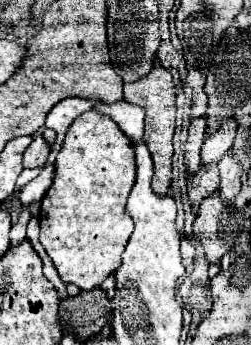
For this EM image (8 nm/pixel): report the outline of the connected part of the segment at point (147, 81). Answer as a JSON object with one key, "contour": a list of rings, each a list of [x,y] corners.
{"contour":[[[156,67],[154,71],[150,71],[146,77],[134,81],[134,83],[126,83],[124,85],[124,99],[128,103],[138,103],[140,107],[144,107],[146,111],[146,129],[144,129],[144,143],[148,145],[152,159],[154,159],[154,177],[152,177],[152,189],[158,195],[166,195],[168,187],[170,187],[170,179],[172,179],[172,167],[170,167],[170,159],[172,159],[172,135],[174,135],[174,119],[176,119],[176,93],[174,93],[174,83],[172,83],[172,75],[164,69],[164,67]]]}

